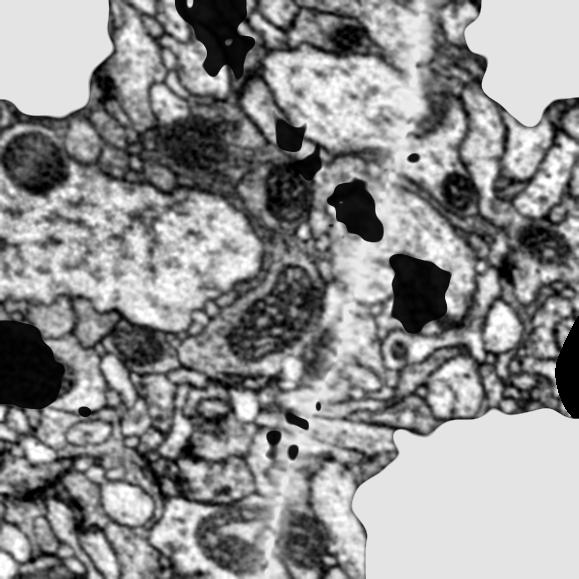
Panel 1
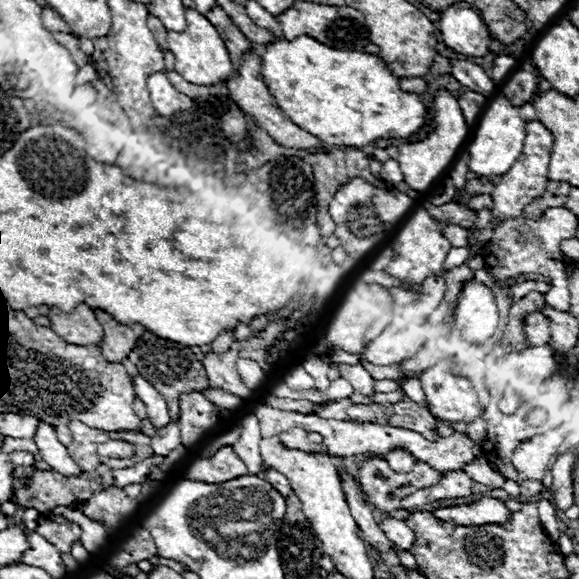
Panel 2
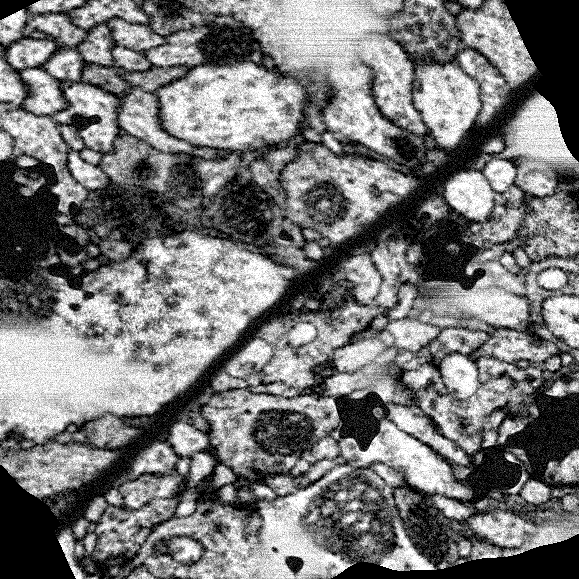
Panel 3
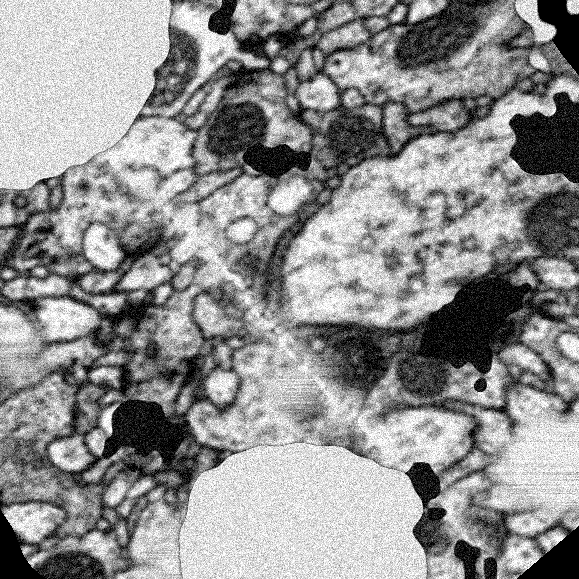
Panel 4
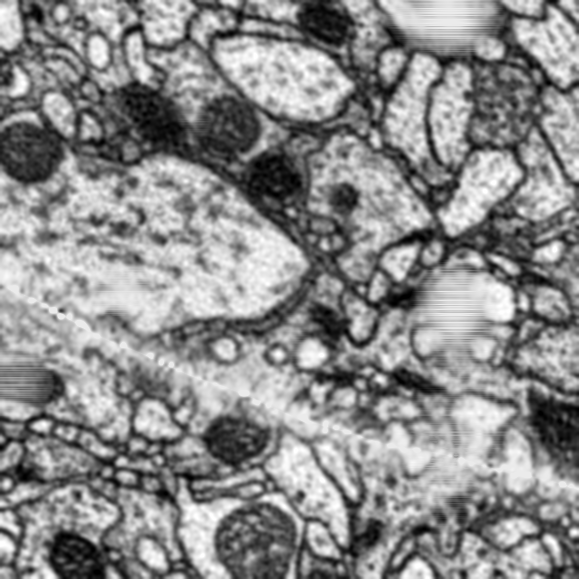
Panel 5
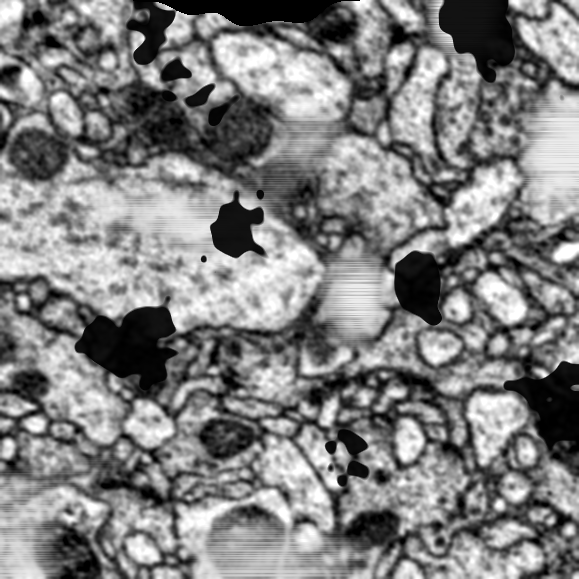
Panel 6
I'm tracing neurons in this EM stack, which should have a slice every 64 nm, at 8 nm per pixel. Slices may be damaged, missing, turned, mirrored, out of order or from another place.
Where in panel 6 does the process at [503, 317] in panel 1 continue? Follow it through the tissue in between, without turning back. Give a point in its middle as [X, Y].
[507, 304]

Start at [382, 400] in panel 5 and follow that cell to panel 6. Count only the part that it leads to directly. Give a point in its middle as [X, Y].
[429, 415]

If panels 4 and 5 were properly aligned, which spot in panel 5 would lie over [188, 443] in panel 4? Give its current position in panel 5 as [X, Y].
[457, 246]

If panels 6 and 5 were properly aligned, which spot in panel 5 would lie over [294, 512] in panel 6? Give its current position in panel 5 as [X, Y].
[304, 515]

